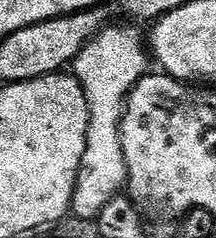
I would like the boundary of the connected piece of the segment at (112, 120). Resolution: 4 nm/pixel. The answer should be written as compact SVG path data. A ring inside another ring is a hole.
M114 23L101 29L72 62L72 75L84 87L90 108L90 126L82 160L80 179L72 195L73 216L96 219L112 199L127 188L126 164L122 150L122 111L126 98L141 77L147 76L148 45L141 28Z

